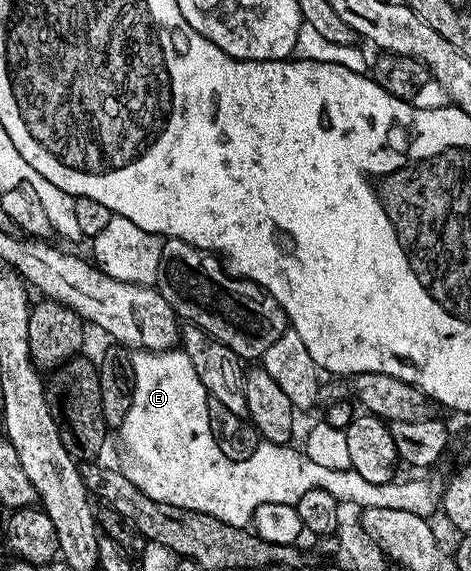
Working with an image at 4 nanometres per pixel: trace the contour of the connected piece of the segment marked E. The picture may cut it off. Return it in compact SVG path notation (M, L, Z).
M174 347L164 352L136 350L131 353L131 357L134 398L130 402L130 414L126 414L126 422L122 422L118 429L120 444L124 447L122 471L126 478L130 478L130 482L134 482L134 486L138 486L138 490L142 490L142 494L154 498L159 504L210 514L235 528L248 528L258 506L266 502L294 506L302 498L302 494L307 494L310 490L327 490L334 494L336 500L356 502L362 509L410 510L425 518L431 517L431 512L441 507L445 481L436 476L429 480L404 480L401 484L391 482L375 485L374 482L366 482L353 468L334 470L318 466L299 447L267 442L260 443L254 454L245 460L225 458L210 430L208 391L206 386L202 386L198 373L194 371L194 362L190 362L188 355L179 347Z

